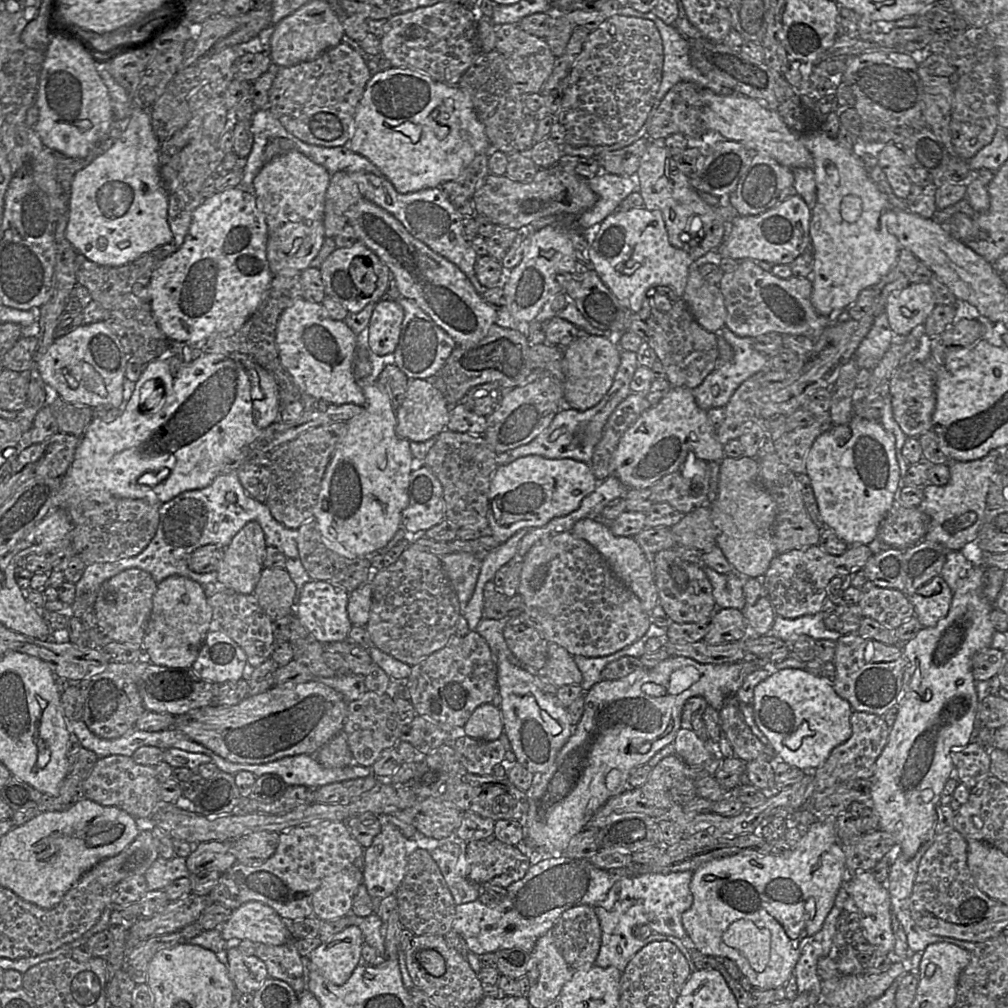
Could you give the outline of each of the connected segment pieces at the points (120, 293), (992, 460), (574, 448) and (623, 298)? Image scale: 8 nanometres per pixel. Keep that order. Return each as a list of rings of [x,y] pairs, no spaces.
[[[169,243],[142,255],[134,262],[121,267],[100,266],[82,254],[75,258],[77,284],[85,287],[91,300],[98,302],[108,313],[123,325],[131,347],[131,356],[143,364],[159,359],[167,349],[168,338],[158,326],[150,305],[149,284],[153,271],[178,247]]]
[[[998,450],[973,461],[955,461],[950,465],[951,478],[948,484],[927,484],[919,509],[930,517],[930,526],[924,540],[943,544],[950,551],[960,551],[967,543],[977,541],[988,508],[987,496],[997,473]]]
[[[621,351],[620,364],[613,384],[597,405],[584,411],[578,411],[570,407],[560,411],[555,415],[550,425],[531,442],[515,449],[498,453],[496,457],[498,465],[506,465],[528,455],[539,455],[549,459],[570,458],[590,464],[595,446],[602,438],[603,429],[609,416],[618,404],[631,393],[630,382],[638,366],[637,352]]]
[[[645,207],[616,210],[607,216],[598,226],[595,240],[589,247],[589,258],[602,282],[633,313],[641,310],[645,297],[651,297],[658,287],[668,287],[678,299],[682,298],[688,281],[689,266],[693,262],[687,251],[670,243],[661,211],[651,211]]]

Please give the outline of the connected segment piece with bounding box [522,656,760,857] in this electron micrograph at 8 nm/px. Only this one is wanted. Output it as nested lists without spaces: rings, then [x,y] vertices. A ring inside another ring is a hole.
[[[670,657],[651,669],[639,669],[616,680],[600,680],[584,695],[584,712],[571,736],[558,752],[553,763],[541,773],[534,773],[533,783],[525,792],[528,810],[523,817],[524,844],[534,851],[545,851],[560,857],[571,838],[588,826],[596,811],[611,797],[623,792],[631,772],[644,764],[661,749],[673,743],[682,728],[681,714],[686,701],[701,696],[707,704],[721,710],[726,701],[736,695],[747,675],[760,669],[758,661],[744,659],[726,664],[702,664],[684,657]]]

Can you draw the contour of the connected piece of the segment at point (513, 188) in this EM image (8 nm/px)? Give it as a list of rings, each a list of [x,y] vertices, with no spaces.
[[[560,164],[539,169],[531,183],[520,183],[505,175],[489,174],[481,182],[471,198],[476,215],[486,217],[493,225],[513,230],[526,227],[538,219],[560,214],[580,215],[597,202],[597,195],[591,190],[587,179],[574,172],[567,172]]]

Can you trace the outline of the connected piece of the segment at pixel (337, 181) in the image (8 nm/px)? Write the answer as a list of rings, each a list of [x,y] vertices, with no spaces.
[[[336,172],[331,175],[325,196],[325,237],[334,238],[339,234],[348,224],[348,210],[362,198],[358,186],[346,173]]]

